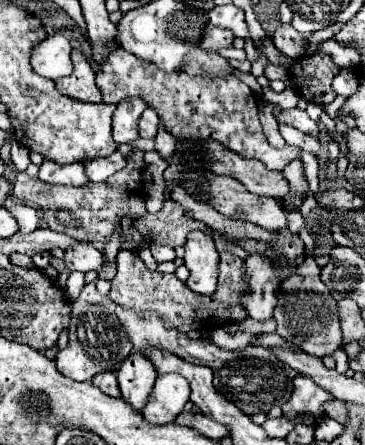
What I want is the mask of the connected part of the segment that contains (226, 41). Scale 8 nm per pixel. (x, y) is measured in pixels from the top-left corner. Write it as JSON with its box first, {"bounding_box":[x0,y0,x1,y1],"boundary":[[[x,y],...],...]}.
{"bounding_box":[201,25,235,53],"boundary":[[[207,25],[207,37],[203,39],[203,45],[201,45],[201,47],[203,47],[205,51],[215,51],[215,53],[219,53],[221,49],[233,47],[233,39],[235,39],[235,35],[233,35],[231,31],[225,31],[225,29]]]}

